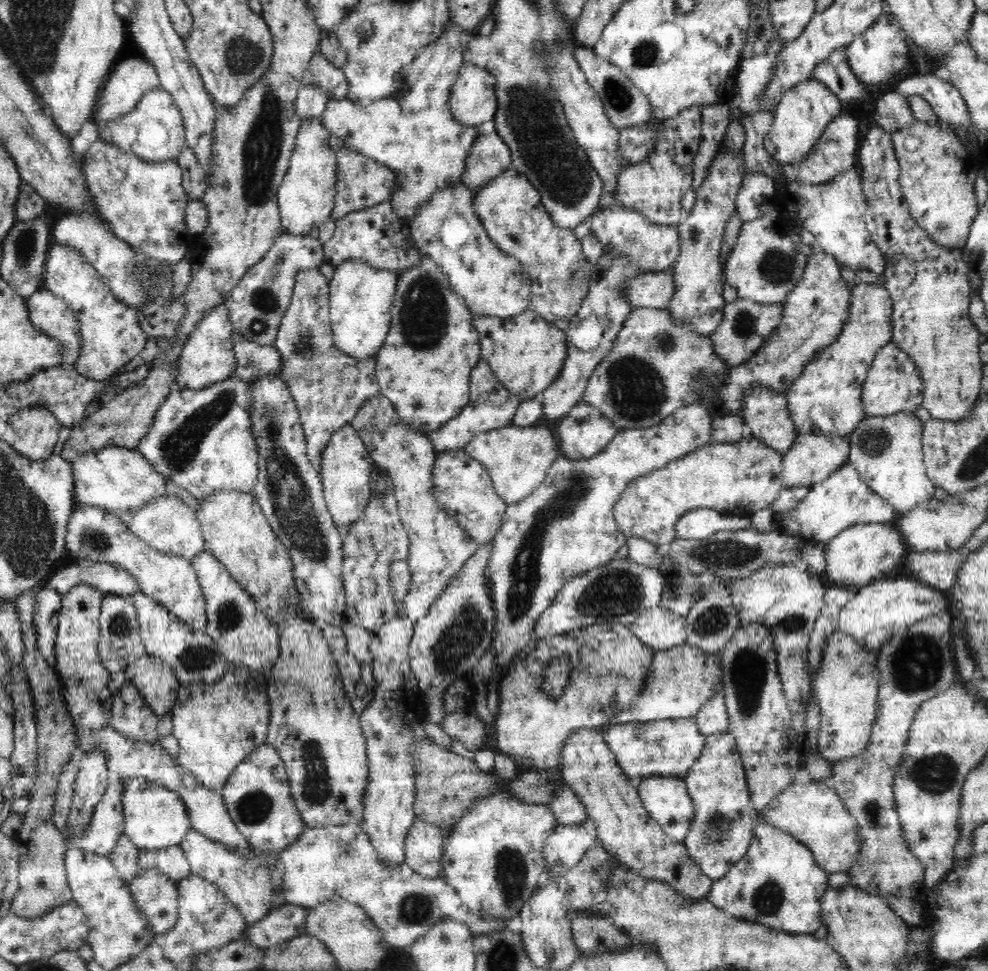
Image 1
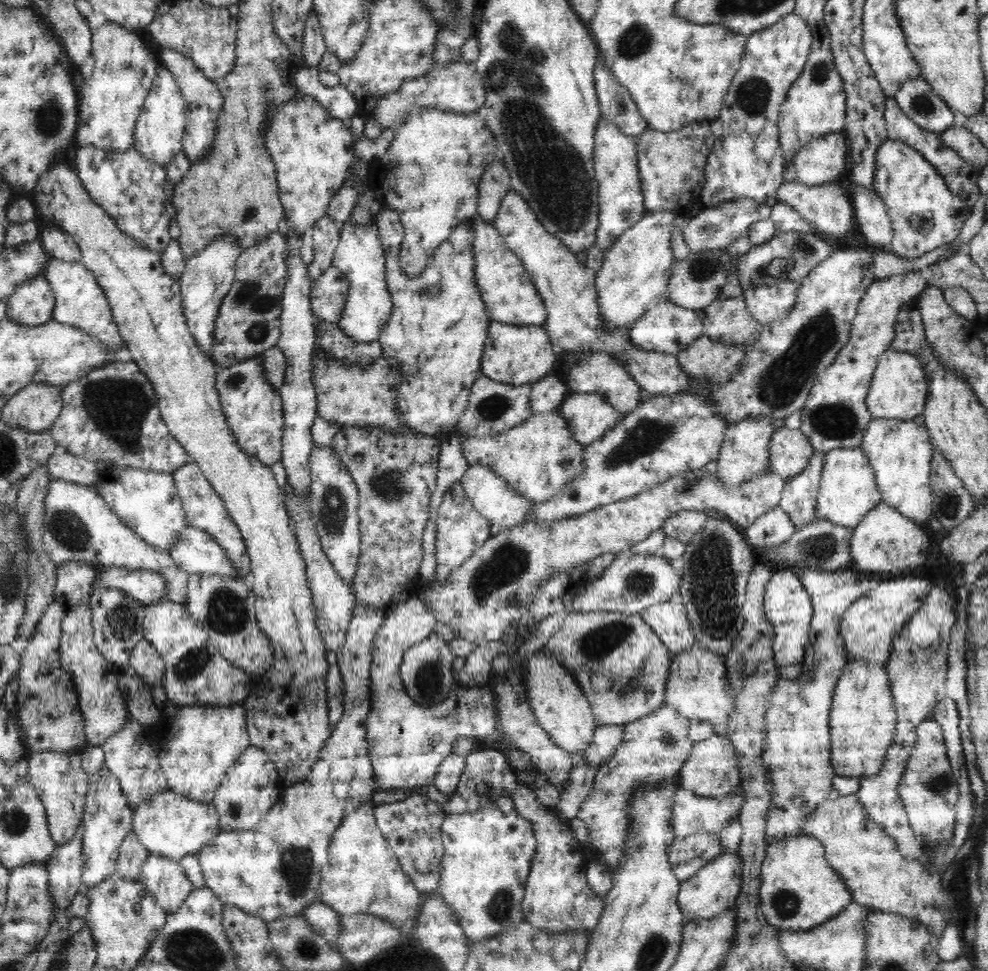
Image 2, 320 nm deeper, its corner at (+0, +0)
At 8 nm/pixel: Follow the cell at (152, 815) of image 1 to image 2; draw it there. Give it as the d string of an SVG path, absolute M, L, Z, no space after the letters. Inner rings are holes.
M170 790L142 801L133 812L133 831L152 855L170 860L198 854L200 849L222 832L213 803L192 800Z

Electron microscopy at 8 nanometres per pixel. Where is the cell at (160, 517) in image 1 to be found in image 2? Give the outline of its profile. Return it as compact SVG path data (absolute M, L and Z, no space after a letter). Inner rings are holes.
M188 525L179 536L177 543L171 548L171 558L178 568L186 571L189 575L206 574L210 576L242 578L241 574L234 567L234 561L230 561L225 550L218 544L218 541L206 531Z

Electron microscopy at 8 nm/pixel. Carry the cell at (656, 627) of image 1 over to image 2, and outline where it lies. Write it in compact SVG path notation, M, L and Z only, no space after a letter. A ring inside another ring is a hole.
M680 592L674 593L668 602L646 608L641 615L671 655L680 656L697 645Z

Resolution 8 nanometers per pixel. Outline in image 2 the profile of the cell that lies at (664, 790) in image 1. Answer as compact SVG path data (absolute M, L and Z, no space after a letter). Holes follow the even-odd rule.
M738 784L734 792L728 796L698 796L694 791L683 789L681 786L675 792L674 804L671 808L671 826L675 836L690 836L702 832L719 833L730 821L739 818L745 801L745 788Z

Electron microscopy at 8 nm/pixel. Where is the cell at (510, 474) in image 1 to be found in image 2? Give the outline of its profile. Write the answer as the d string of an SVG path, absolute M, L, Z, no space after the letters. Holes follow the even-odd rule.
M560 410L532 413L524 424L498 438L464 439L464 455L469 465L488 465L506 479L510 489L534 503L552 500L570 488L574 480L580 480L585 471L585 452L586 447L572 437L568 422Z

